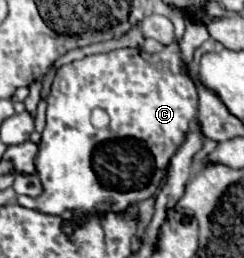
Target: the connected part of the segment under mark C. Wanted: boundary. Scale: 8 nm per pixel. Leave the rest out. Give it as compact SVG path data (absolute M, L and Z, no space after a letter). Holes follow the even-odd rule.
M176 41L166 45L162 53L146 57L146 61L140 49L116 49L104 55L88 55L80 61L62 65L54 77L46 101L46 127L42 131L36 155L36 175L44 189L38 197L18 197L18 205L50 215L72 211L74 219L62 223L62 231L66 235L72 233L74 223L82 221L90 213L114 211L122 215L128 207L154 197L166 179L166 169L172 155L184 143L190 123L198 111L196 85L188 75ZM94 107L102 107L108 111L110 125L106 129L92 127L90 113ZM126 139L134 139L144 145L122 145L122 141L126 143Z

